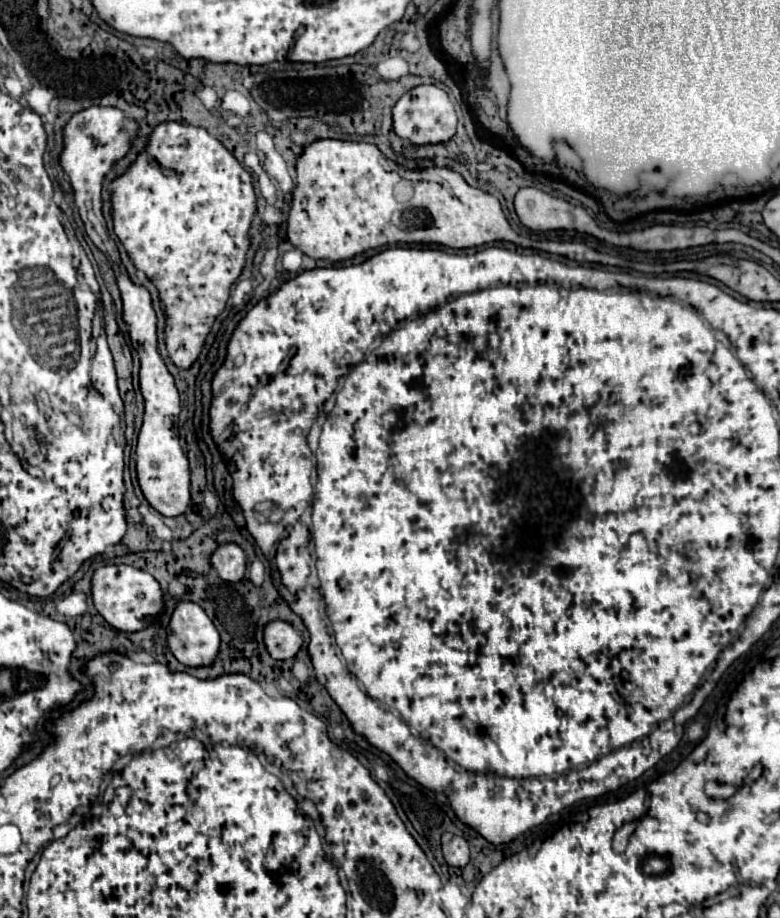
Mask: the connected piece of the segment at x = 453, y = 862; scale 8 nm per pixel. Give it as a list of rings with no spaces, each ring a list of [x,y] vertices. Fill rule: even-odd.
[[[453,836],[451,842],[443,844],[443,858],[449,866],[455,866],[455,868],[461,868],[469,862],[469,846],[467,846],[467,840],[461,838],[461,836]]]

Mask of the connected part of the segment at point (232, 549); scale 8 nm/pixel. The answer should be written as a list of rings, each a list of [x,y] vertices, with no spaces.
[[[223,544],[211,556],[211,564],[225,582],[239,582],[247,570],[245,552],[237,544]]]

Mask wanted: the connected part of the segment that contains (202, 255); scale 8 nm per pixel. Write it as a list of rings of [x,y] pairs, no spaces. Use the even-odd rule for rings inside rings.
[[[177,122],[159,124],[147,150],[111,188],[113,226],[137,270],[143,270],[161,292],[161,302],[167,310],[165,344],[173,364],[181,370],[191,368],[199,358],[205,338],[211,332],[215,318],[225,310],[231,284],[241,276],[249,250],[249,228],[257,210],[253,178],[237,158],[207,130],[183,126]]]

